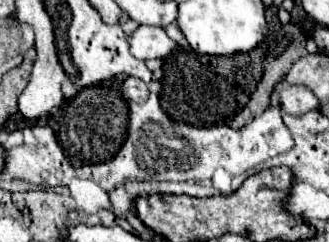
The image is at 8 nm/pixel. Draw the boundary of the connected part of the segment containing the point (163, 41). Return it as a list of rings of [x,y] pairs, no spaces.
[[[139,26],[131,36],[131,54],[139,60],[149,58],[165,58],[175,48],[175,42],[165,34],[163,28],[157,26]]]

